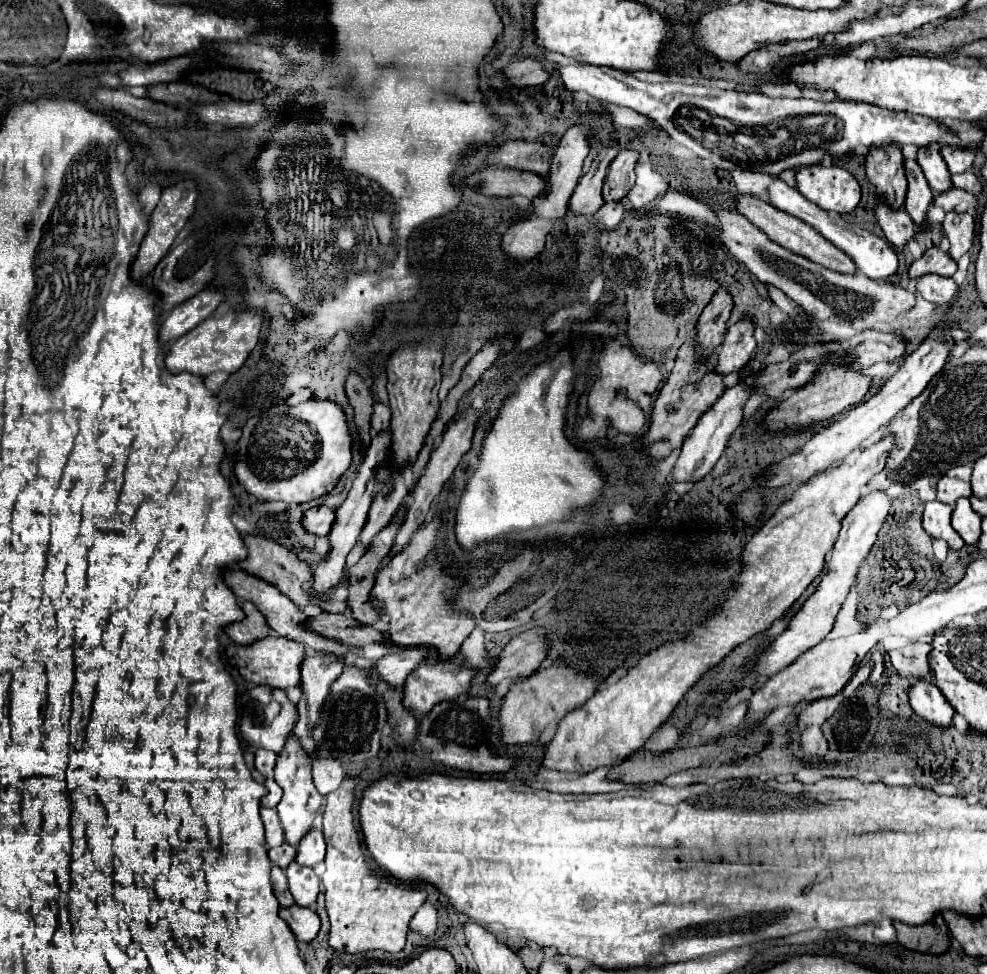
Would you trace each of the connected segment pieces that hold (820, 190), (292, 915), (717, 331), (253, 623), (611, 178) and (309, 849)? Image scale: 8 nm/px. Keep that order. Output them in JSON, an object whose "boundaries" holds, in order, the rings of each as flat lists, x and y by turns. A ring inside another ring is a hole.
{"boundaries":[[[802,166,794,174,796,190,822,210,850,214,860,202,860,186,854,176,838,166]],[[286,908,280,910,282,920,290,926,298,942,312,942,320,930,320,918,312,908]],[[718,290,712,302,704,308,696,324,696,346,702,356,712,356,712,352,722,344,726,324,732,310,732,296,726,290]],[[242,602,242,610,246,612,246,618,238,624,230,624,226,628,226,634,238,644,238,646,248,646,256,640,262,640,270,636,270,626,264,618,264,614,250,602]],[[622,150,610,164,606,182,604,182,604,190,602,196,606,202,616,200,622,202,630,188,634,186,634,166,638,160,638,152,636,150]],[[312,830,302,838,302,844,298,846,298,854,296,854,296,862,302,866,314,866,318,862,322,862,326,856,326,842,320,830]]]}

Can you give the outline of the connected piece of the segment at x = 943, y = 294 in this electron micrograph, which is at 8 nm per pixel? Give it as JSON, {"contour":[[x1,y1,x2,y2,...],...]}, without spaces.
{"contour":[[922,276,922,280,916,280,916,288,924,300,938,306,950,304,958,292,958,284,952,278,942,276]]}

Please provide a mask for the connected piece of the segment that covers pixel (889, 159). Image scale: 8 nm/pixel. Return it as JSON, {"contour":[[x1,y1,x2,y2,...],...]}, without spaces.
{"contour":[[898,144,872,146,866,158,866,176,874,184,874,194,884,198,892,208,904,206,908,190,904,156]]}

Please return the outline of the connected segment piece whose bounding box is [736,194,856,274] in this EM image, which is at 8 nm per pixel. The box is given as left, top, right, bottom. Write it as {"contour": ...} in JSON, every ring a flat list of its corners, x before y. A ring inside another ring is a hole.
{"contour":[[746,194,738,196,736,210,742,216,746,216,756,228,760,228,770,240,774,240,776,244,784,246,786,250,790,250,790,252,794,252,798,256,804,256,804,258,808,258,808,260,812,260,812,262,816,262,816,264,820,264,820,266,824,266,828,270,834,270,834,272,840,272,840,274,856,274,856,266,854,266,852,258,846,256,842,250,838,250,834,244,830,244,822,234,818,234,806,222,802,222,802,220,798,220,798,218,778,210,778,208,774,208,772,204,760,200,756,196,746,196]]}

